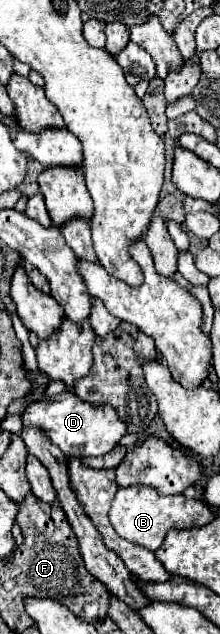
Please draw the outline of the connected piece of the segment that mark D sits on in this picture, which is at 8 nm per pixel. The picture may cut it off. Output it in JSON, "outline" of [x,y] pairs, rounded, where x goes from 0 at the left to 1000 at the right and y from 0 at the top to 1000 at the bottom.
{"outline":[[[286,617],[232,629],[132,636],[95,651],[105,674],[177,674],[295,721],[450,721],[523,708],[532,696],[577,683],[568,667],[532,661],[532,648],[495,639],[414,639],[350,629],[341,620]]]}

